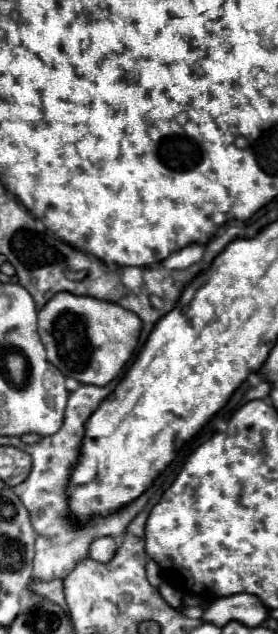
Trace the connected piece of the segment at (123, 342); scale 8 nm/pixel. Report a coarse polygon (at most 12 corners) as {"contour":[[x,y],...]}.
{"contour":[[57,293],[39,311],[47,361],[97,387],[123,371],[141,319]]}

